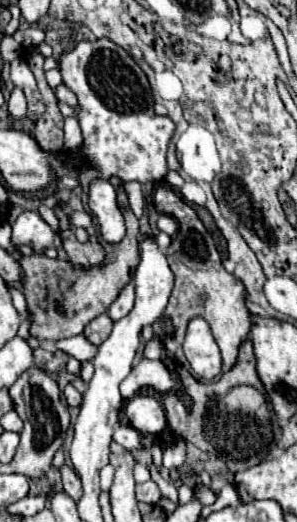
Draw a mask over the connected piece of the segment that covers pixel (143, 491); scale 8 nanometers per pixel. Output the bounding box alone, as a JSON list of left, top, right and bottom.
[136,479,160,503]

